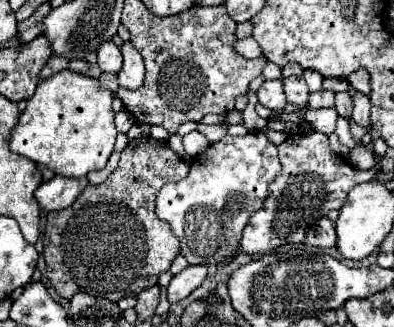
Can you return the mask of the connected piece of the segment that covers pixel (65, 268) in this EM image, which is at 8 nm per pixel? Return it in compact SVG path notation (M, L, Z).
M139 137L129 141L121 153L119 167L109 175L105 183L97 187L87 185L71 207L47 213L43 257L47 263L47 279L59 297L71 299L75 293L83 291L95 297L119 301L123 297L137 297L143 289L157 285L159 275L163 271L169 271L173 259L179 255L179 239L173 235L171 227L165 221L155 217L155 197L165 183L181 181L187 173L187 163L171 147L167 147L167 141Z

